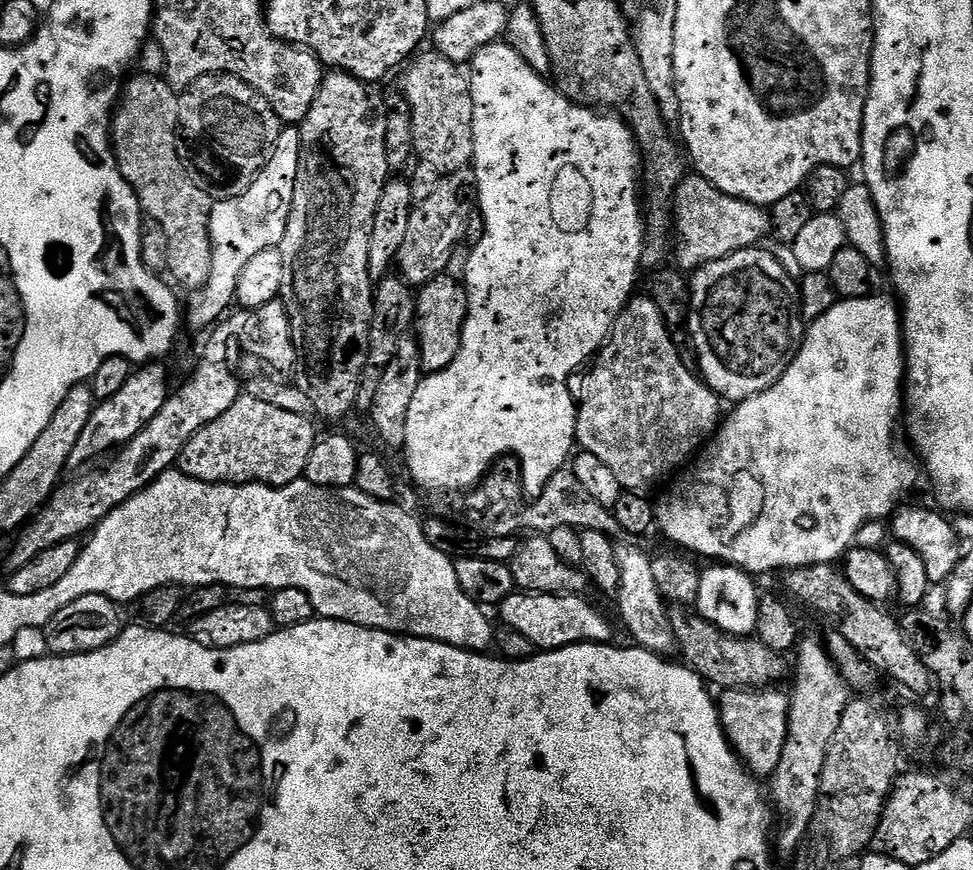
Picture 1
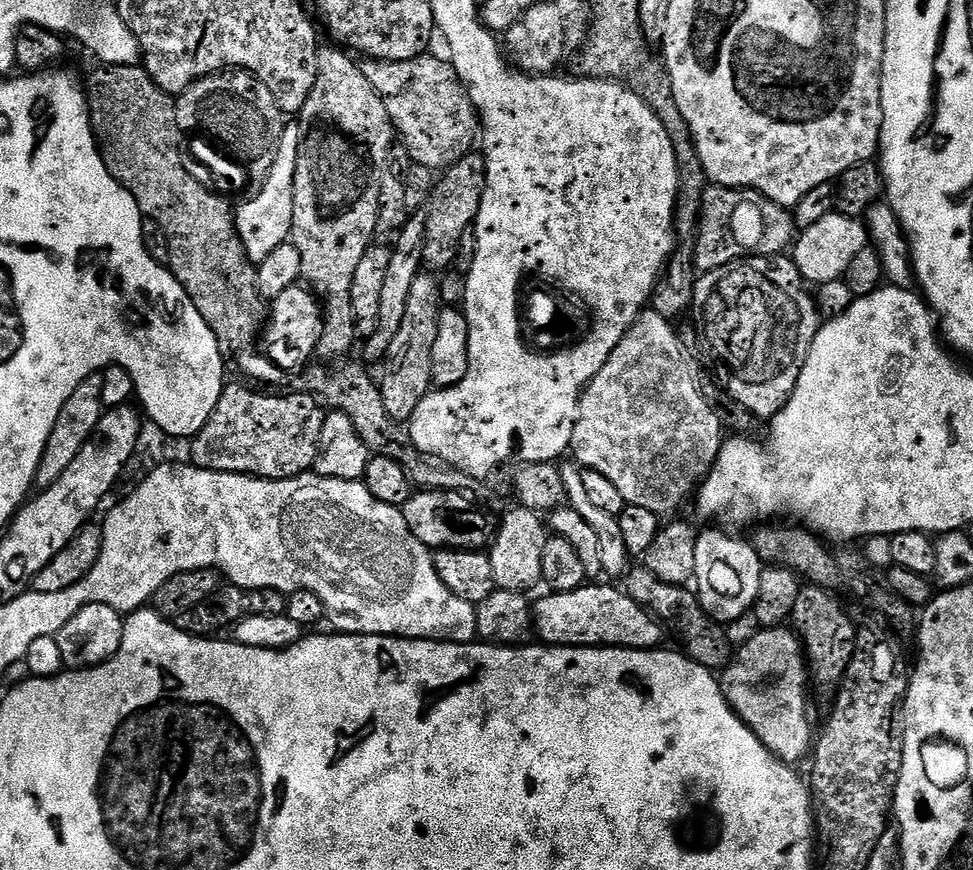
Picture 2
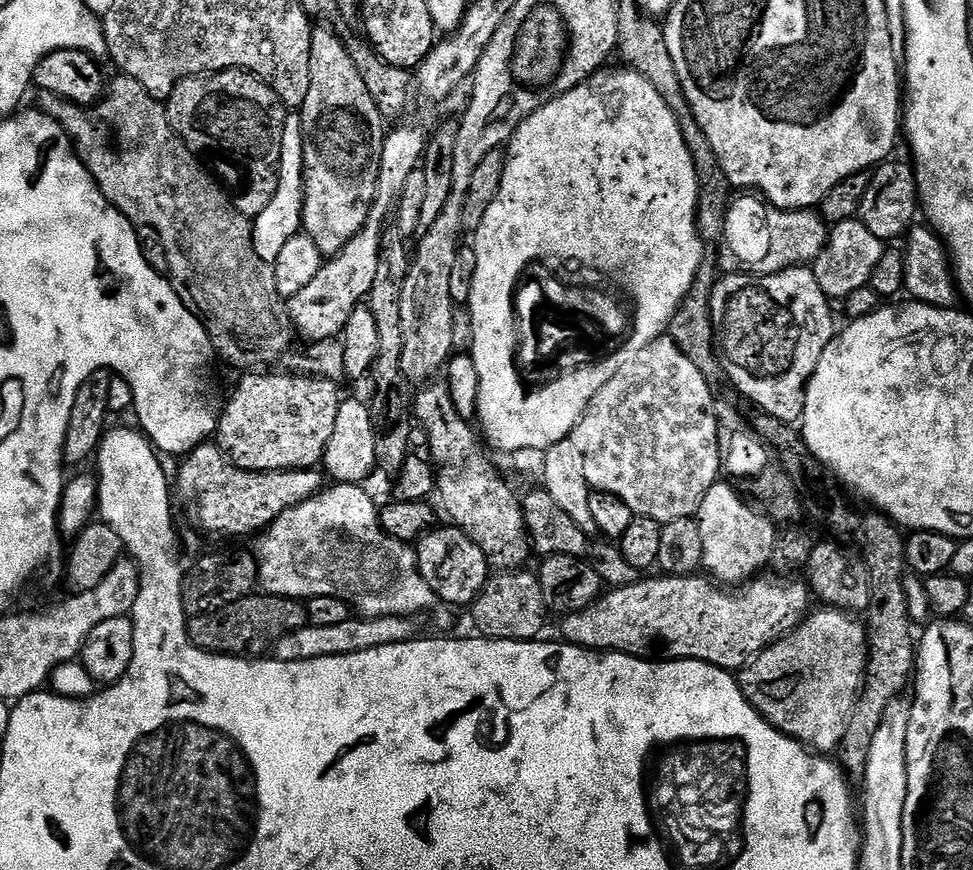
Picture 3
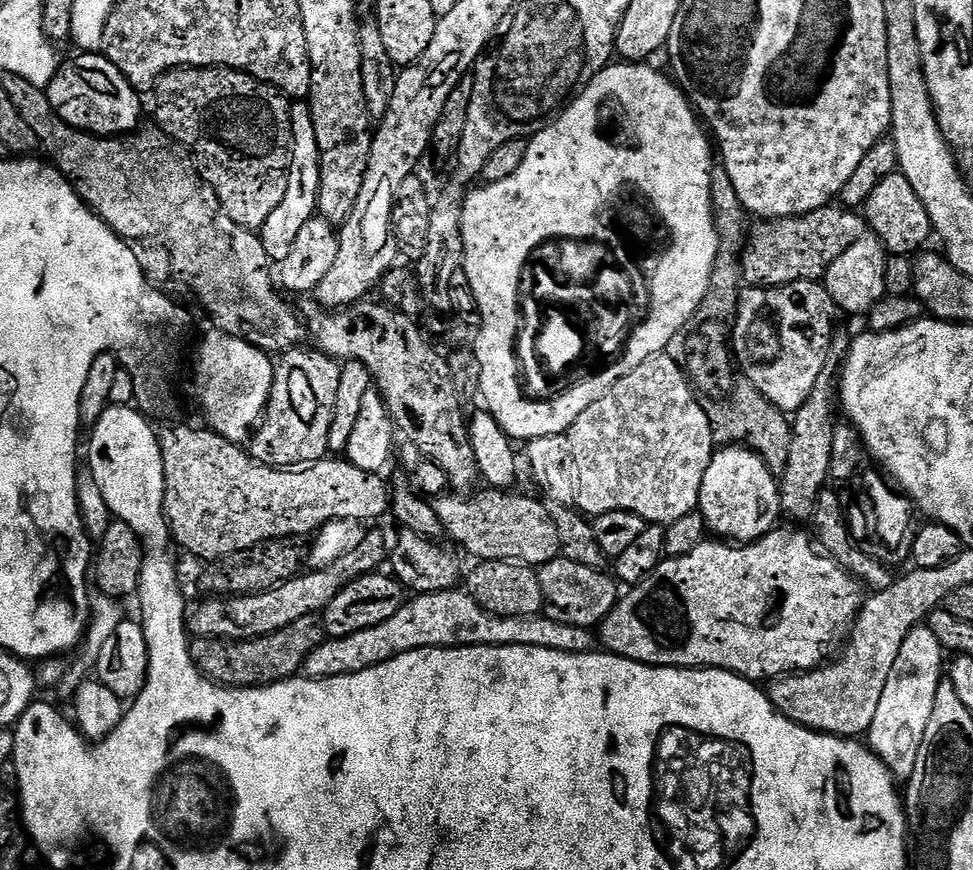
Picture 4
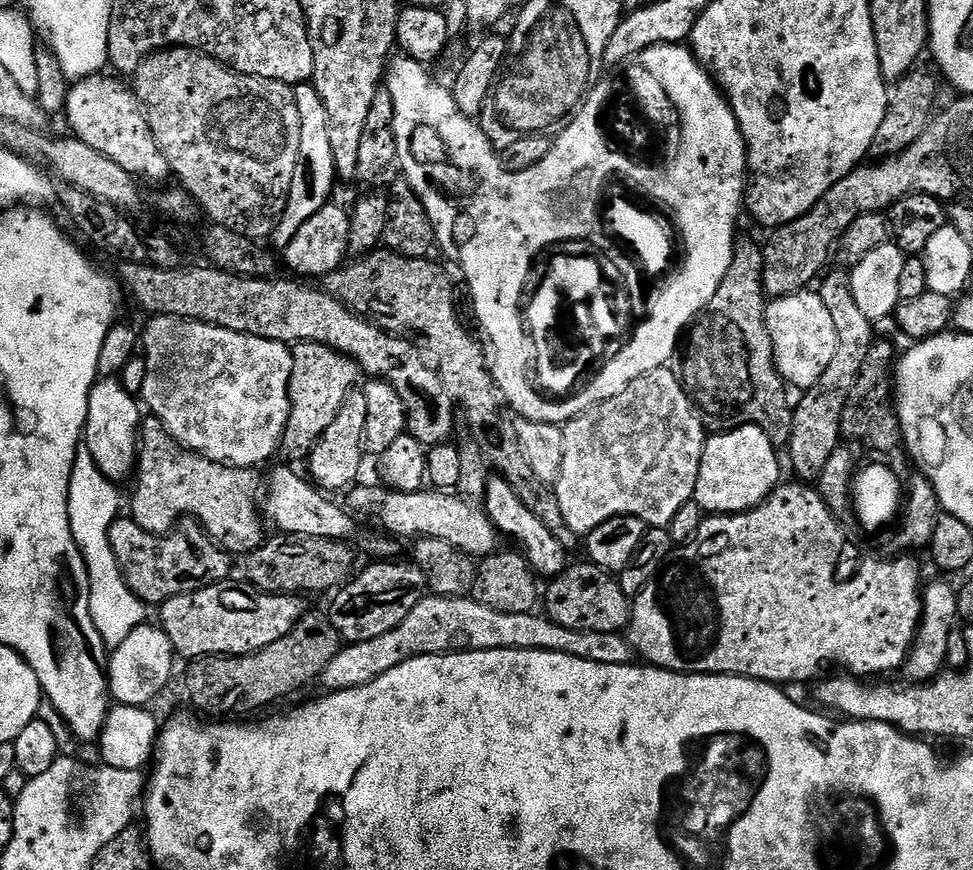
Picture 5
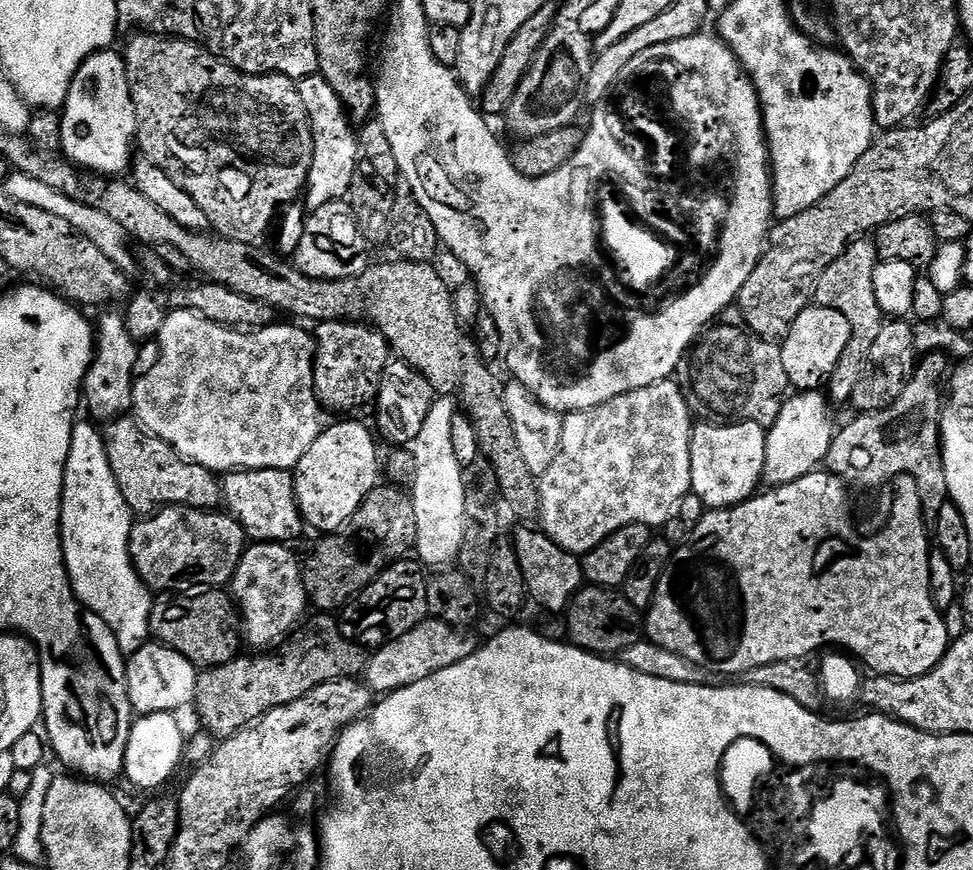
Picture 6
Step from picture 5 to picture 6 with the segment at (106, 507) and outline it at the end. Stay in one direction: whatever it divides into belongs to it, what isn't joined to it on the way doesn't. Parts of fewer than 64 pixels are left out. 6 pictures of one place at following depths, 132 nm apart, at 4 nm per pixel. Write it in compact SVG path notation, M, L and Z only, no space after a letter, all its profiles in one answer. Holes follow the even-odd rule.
M87 423L73 424L70 454L66 458L62 510L60 511L60 537L64 551L64 565L68 571L68 581L71 582L72 589L76 592L77 601L83 604L87 611L98 614L102 618L102 622L106 622L110 626L121 652L131 654L138 651L149 639L149 620L154 596L140 580L130 558L128 547L130 546L134 513L129 508L126 498L122 498L122 490L118 490L118 482L110 470L101 429L95 423Z

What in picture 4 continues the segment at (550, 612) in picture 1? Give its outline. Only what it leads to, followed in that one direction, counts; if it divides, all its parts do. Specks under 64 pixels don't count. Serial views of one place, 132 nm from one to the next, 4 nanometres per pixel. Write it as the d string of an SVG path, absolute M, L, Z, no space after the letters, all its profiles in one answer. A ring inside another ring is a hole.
M777 526L760 540L735 544L720 538L706 538L697 548L690 550L690 554L664 559L656 567L654 574L647 576L641 584L629 587L621 595L614 610L598 626L599 643L612 655L627 660L637 660L639 664L654 664L658 668L724 668L727 672L735 672L737 676L745 676L753 682L764 682L760 680L768 679L771 681L773 678L811 672L812 669L821 667L822 661L831 657L847 641L852 625L855 624L856 617L860 615L860 610L866 601L866 592L855 575L849 574L835 556L817 547L813 537L809 536L796 528Z

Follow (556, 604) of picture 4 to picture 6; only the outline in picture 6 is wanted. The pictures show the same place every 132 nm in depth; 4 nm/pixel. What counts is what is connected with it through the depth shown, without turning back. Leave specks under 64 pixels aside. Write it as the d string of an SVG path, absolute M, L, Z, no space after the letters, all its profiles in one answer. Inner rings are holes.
M585 586L576 593L566 613L568 619L568 636L575 647L586 652L594 652L605 658L634 646L645 635L646 628L642 623L642 612L625 598L623 591L614 588L597 588Z

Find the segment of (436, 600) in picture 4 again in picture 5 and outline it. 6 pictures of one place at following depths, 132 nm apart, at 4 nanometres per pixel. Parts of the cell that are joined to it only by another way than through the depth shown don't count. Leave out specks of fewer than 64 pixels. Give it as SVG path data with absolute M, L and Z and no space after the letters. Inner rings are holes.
M425 595L424 599L394 626L394 630L370 642L345 643L334 656L330 666L322 670L318 681L325 693L354 690L382 678L386 670L394 670L402 662L419 656L443 656L445 652L481 652L499 648L518 650L542 650L570 654L602 666L626 666L637 659L631 642L619 632L599 632L598 630L566 630L558 626L547 615L527 612L526 614L502 614L482 606L468 596Z

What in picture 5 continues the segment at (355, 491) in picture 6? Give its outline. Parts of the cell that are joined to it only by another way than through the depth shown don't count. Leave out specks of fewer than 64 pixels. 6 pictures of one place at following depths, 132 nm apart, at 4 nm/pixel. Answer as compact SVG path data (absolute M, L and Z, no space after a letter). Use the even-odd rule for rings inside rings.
M353 390L346 402L342 402L342 410L338 410L334 422L326 426L322 438L318 438L318 442L312 447L312 453L306 457L306 465L308 464L309 470L312 471L311 479L317 488L328 494L340 491L343 493L359 481L356 479L360 476L360 467L364 464L364 456L366 457L365 434L366 394L363 390Z

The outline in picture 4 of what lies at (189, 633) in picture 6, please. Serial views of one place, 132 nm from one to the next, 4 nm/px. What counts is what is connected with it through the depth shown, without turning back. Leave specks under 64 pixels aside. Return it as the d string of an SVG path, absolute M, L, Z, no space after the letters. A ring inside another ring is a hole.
M372 526L368 533L357 542L356 545L349 547L340 553L334 560L329 560L317 572L305 571L294 579L288 580L285 584L280 584L277 588L272 588L269 592L256 592L253 596L234 596L231 598L209 597L204 601L188 618L189 631L198 638L218 639L218 640L253 640L259 636L266 634L274 634L278 630L282 630L286 626L290 626L290 622L298 622L298 618L306 618L307 616L315 616L323 613L324 608L330 602L334 602L334 598L338 598L338 594L350 582L354 582L358 578L375 573L377 570L389 563L392 551L398 546L398 538L400 532L395 527L392 528L376 528L380 526Z

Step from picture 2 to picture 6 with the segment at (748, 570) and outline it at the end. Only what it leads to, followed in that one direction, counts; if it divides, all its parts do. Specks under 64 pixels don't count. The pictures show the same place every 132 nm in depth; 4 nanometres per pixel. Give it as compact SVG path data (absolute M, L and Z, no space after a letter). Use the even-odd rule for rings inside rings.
M745 420L716 423L720 424L697 423L692 430L690 446L691 495L702 498L708 510L730 509L743 500L751 500L761 487L766 462L768 433L765 425Z

